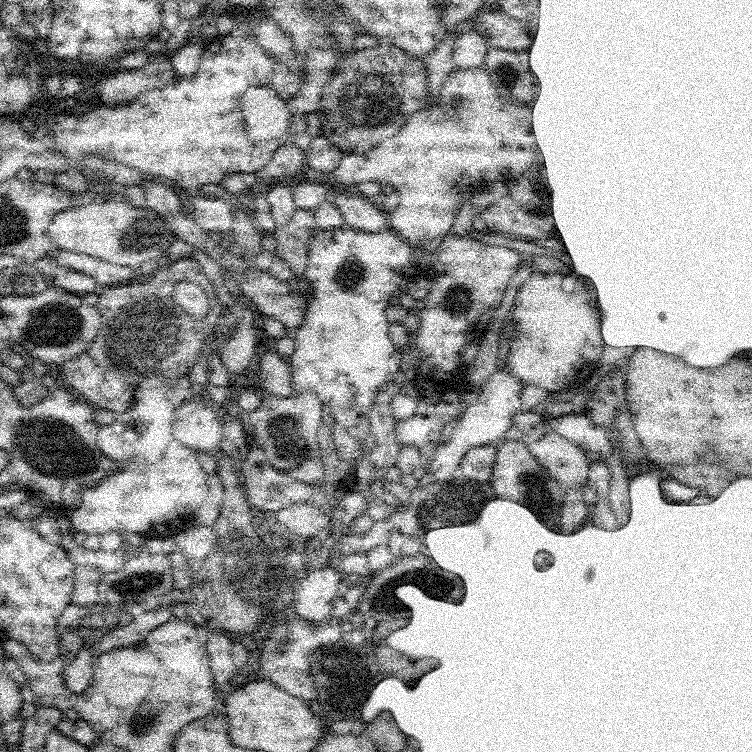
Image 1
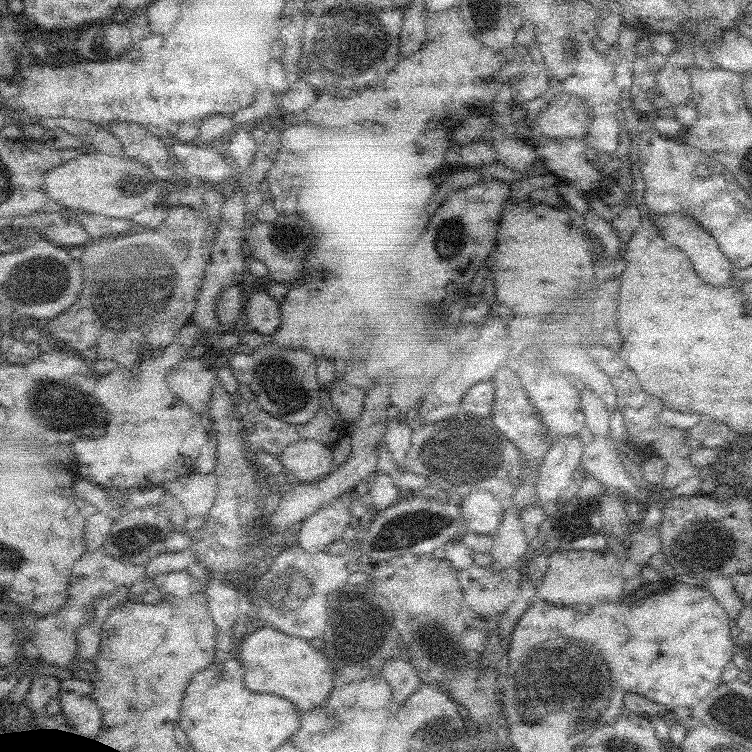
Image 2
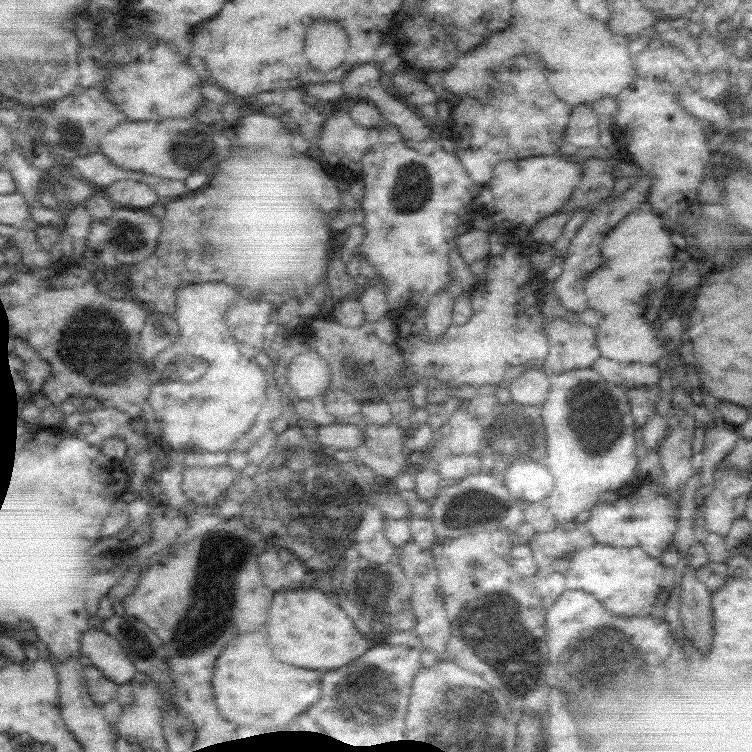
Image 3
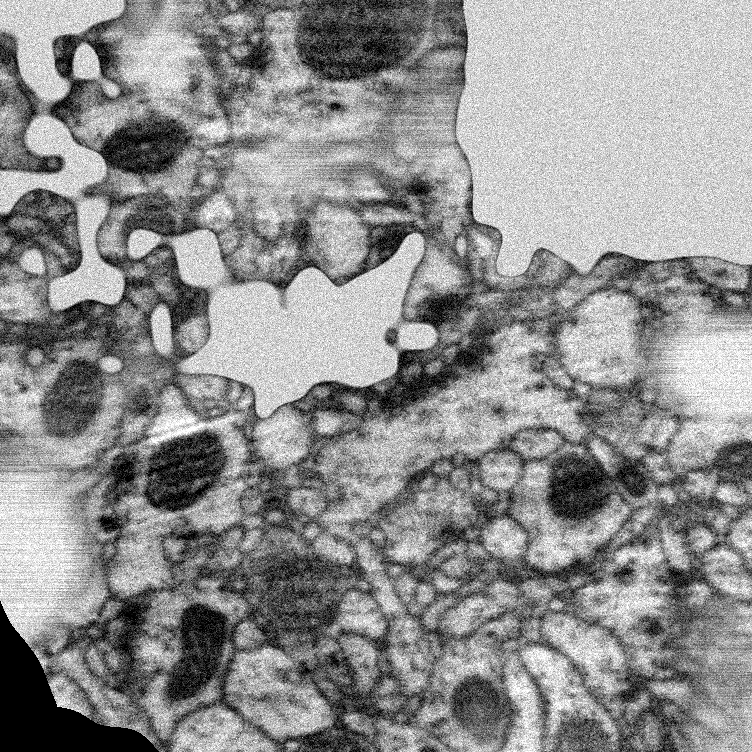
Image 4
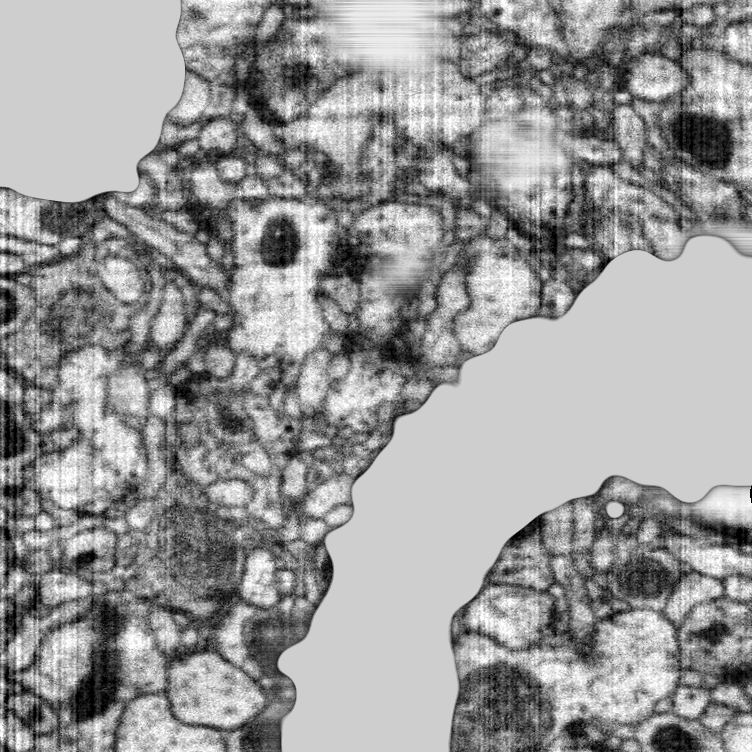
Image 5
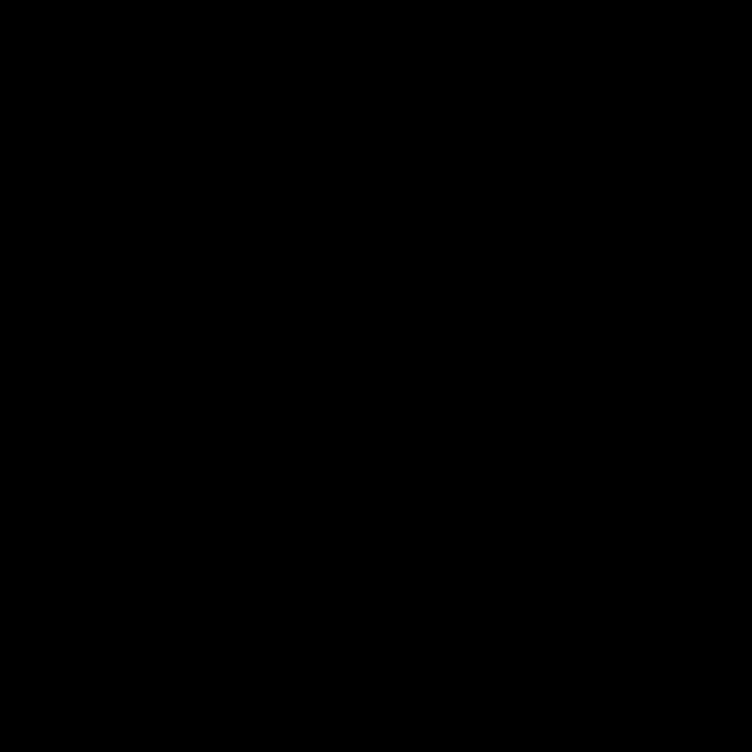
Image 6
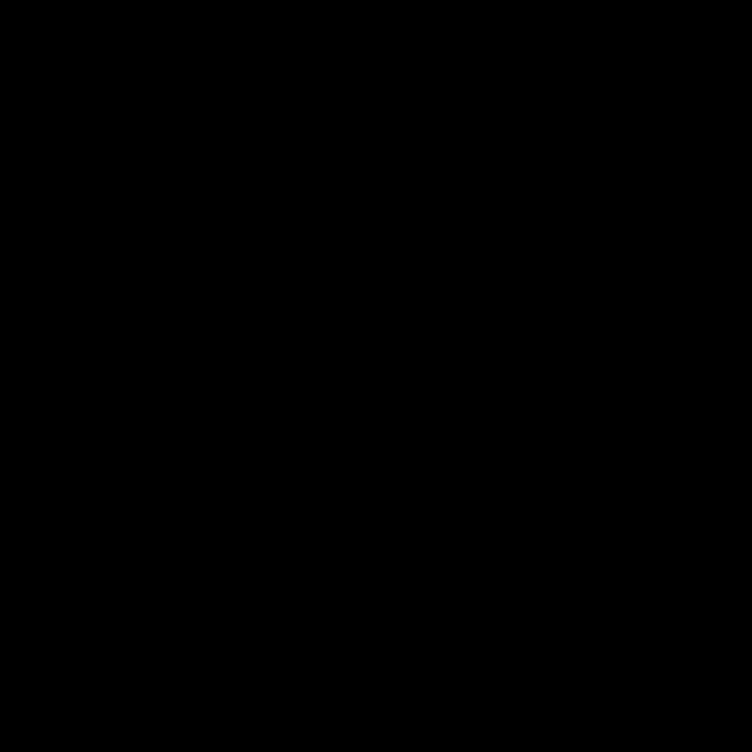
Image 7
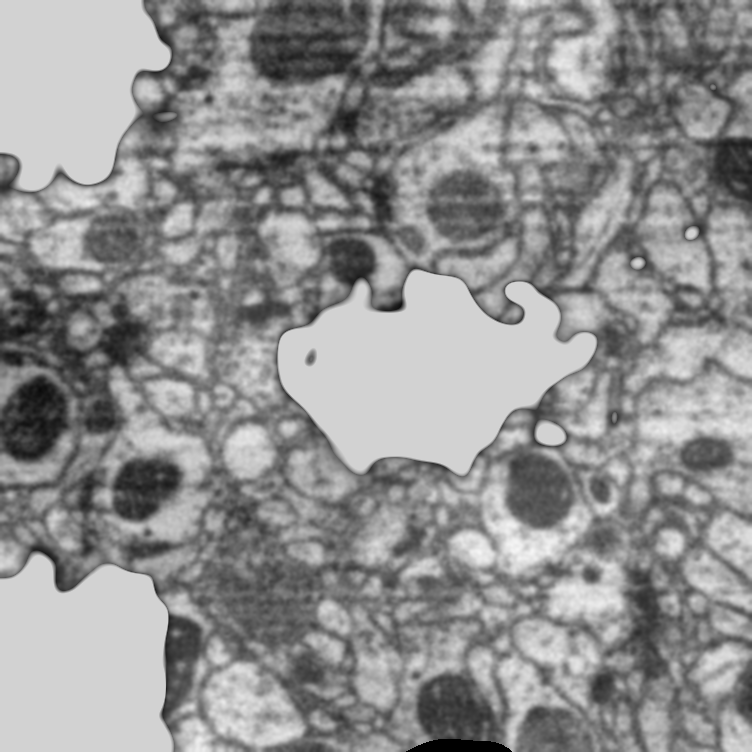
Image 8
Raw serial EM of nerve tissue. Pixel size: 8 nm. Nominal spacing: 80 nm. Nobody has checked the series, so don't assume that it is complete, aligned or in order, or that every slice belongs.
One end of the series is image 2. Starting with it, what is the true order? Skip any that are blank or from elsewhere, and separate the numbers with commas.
2, 1, 5, 3, 8, 4

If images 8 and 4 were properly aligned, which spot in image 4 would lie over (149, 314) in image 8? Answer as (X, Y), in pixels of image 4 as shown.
(190, 301)

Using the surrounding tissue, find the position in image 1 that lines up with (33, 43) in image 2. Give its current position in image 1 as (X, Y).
(52, 88)

